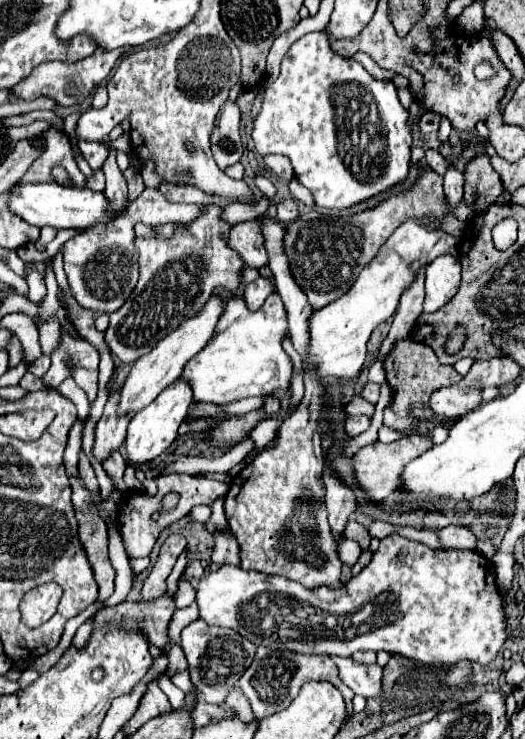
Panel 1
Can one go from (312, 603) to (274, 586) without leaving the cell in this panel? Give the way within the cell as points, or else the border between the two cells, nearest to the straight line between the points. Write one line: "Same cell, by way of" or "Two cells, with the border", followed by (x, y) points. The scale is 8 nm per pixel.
Same cell, by way of (295, 590)

